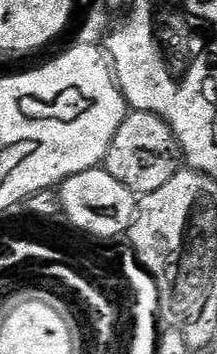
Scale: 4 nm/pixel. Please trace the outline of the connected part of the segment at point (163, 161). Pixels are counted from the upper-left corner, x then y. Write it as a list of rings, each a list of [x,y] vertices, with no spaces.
[[[133,110],[126,113],[123,124],[119,124],[119,132],[115,132],[115,140],[111,140],[111,148],[107,148],[103,168],[115,176],[123,188],[138,196],[163,188],[179,169],[179,151],[171,128],[159,116],[149,112]]]

